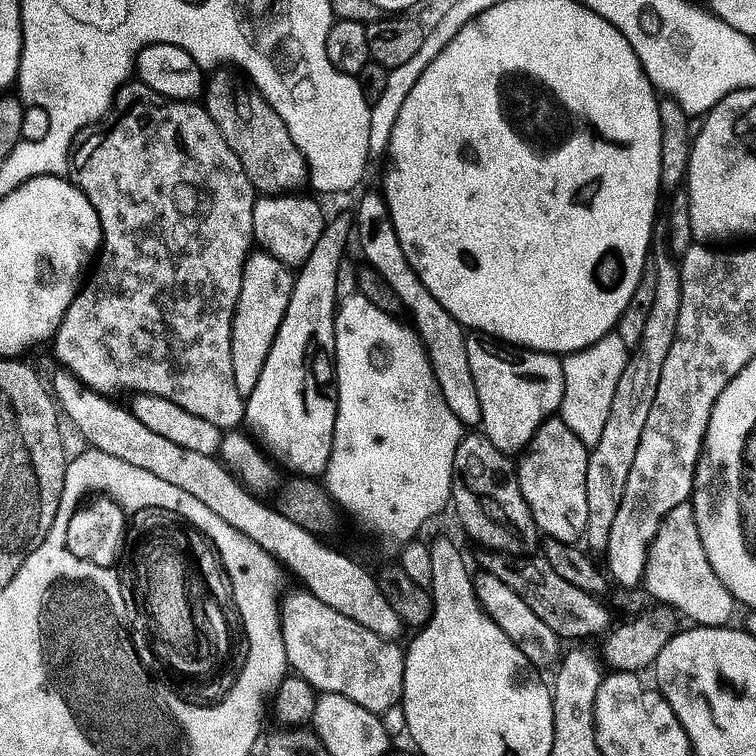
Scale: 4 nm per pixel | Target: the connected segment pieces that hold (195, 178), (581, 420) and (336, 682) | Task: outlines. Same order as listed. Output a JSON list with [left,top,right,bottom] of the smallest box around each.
[[56,82,258,429],[558,334,629,450],[281,591,405,714]]

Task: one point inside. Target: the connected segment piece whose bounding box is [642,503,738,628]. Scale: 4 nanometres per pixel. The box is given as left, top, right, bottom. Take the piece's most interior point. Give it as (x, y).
(678, 573)

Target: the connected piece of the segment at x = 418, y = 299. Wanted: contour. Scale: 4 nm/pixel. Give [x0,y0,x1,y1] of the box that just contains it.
[354,191,482,429]

